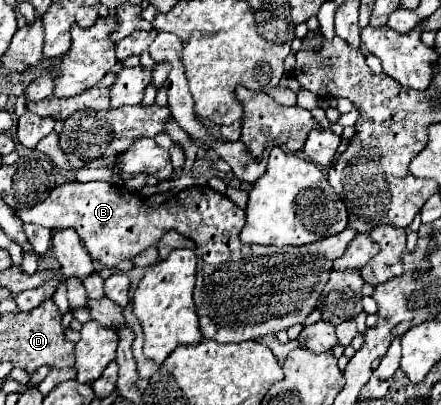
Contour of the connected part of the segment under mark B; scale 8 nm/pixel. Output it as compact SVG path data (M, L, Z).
M93 181L93 183L65 183L55 187L49 197L33 207L17 209L17 217L25 223L39 223L47 229L75 229L81 237L85 249L89 255L99 261L99 267L113 269L121 259L133 259L137 253L145 251L147 247L157 245L161 235L169 229L175 229L177 233L189 237L195 241L195 253L201 261L201 271L195 285L195 307L199 315L201 333L205 339L213 339L217 343L241 343L249 339L259 339L269 333L277 333L281 329L287 329L295 323L303 323L305 317L315 309L317 299L323 293L325 283L329 281L333 259L337 259L345 245L355 237L353 229L343 229L341 233L309 243L309 245L287 245L287 247L275 247L275 245L245 245L239 241L241 225L245 223L245 211L235 205L229 197L213 191L211 187L187 187L167 199L157 209L149 207L147 199L141 199L141 191L131 191L127 187L115 187L105 181Z

